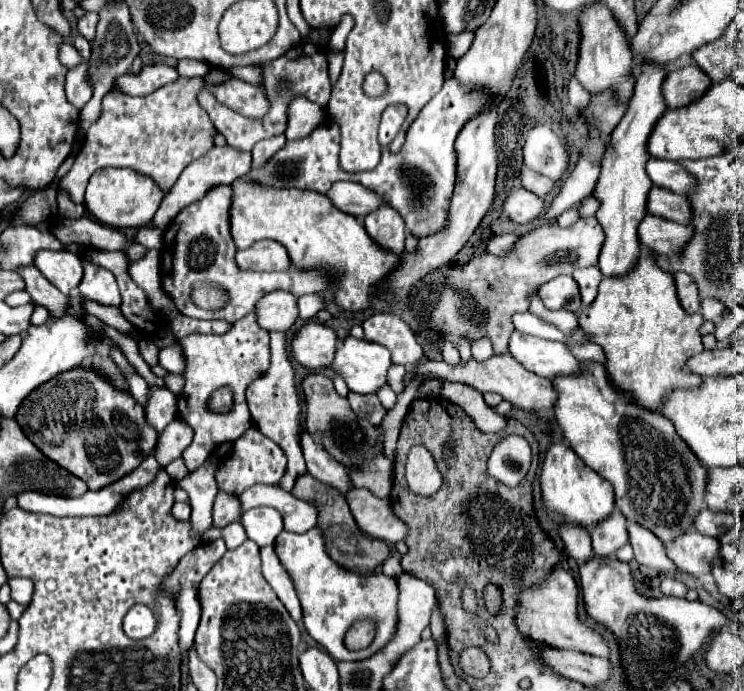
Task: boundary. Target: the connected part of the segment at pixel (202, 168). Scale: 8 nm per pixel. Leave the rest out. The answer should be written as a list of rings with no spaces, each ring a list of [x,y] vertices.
[[[214,146],[210,152],[206,152],[206,156],[194,160],[188,168],[184,168],[182,176],[176,180],[174,188],[170,188],[170,192],[164,196],[156,216],[154,216],[154,226],[166,230],[170,226],[170,222],[174,220],[174,216],[188,204],[192,204],[194,200],[200,200],[210,188],[214,188],[214,184],[232,184],[236,178],[242,178],[250,172],[250,162],[252,156],[250,152],[238,152],[236,148],[230,146]]]

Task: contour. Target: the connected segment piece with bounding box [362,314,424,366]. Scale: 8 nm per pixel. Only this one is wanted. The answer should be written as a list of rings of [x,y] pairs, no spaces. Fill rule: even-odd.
[[[372,314],[364,324],[366,340],[386,346],[392,354],[394,364],[416,366],[420,362],[422,348],[416,342],[410,326],[396,314]]]

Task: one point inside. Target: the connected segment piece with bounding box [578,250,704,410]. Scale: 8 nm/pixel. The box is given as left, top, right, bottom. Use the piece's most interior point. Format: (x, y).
(647, 336)

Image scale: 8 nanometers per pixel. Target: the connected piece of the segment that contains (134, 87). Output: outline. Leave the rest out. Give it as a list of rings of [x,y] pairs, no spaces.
[[[154,64],[154,66],[144,66],[138,76],[134,74],[120,76],[118,80],[114,80],[114,86],[118,86],[118,90],[126,92],[128,96],[148,96],[154,90],[174,80],[178,80],[176,68],[166,64]]]

